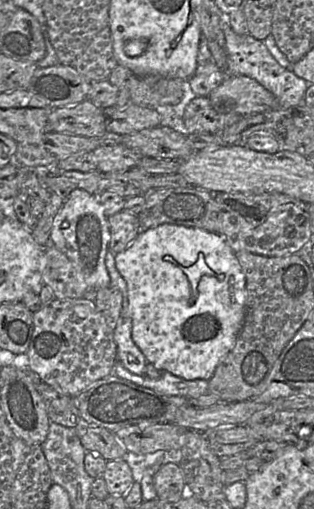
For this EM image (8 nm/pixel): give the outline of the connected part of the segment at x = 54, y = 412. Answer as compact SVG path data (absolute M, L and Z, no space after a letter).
M43 381L37 385L42 396L50 422L66 427L76 427L81 423L74 397L64 395Z

